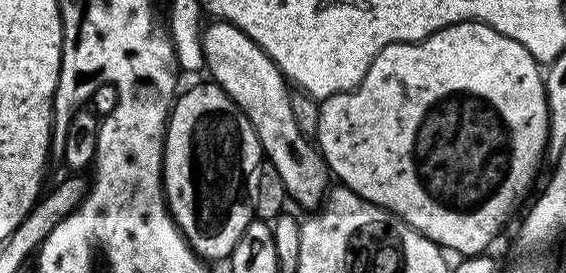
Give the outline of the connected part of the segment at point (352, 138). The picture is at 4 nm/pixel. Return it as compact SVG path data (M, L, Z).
M458 21L456 25L445 27L424 41L402 41L396 45L386 45L373 59L365 79L357 88L347 93L335 93L331 97L322 98L319 106L319 127L317 130L317 148L323 154L328 170L340 177L342 184L351 189L361 199L400 217L406 225L412 225L419 233L424 233L430 241L444 250L456 249L459 255L479 255L491 245L491 240L503 229L503 224L511 217L511 212L519 205L519 200L527 193L527 188L535 181L535 172L539 164L545 161L547 148L547 92L543 86L544 70L539 62L533 59L517 39L509 39L509 35L501 35L501 31L493 31L480 21Z

